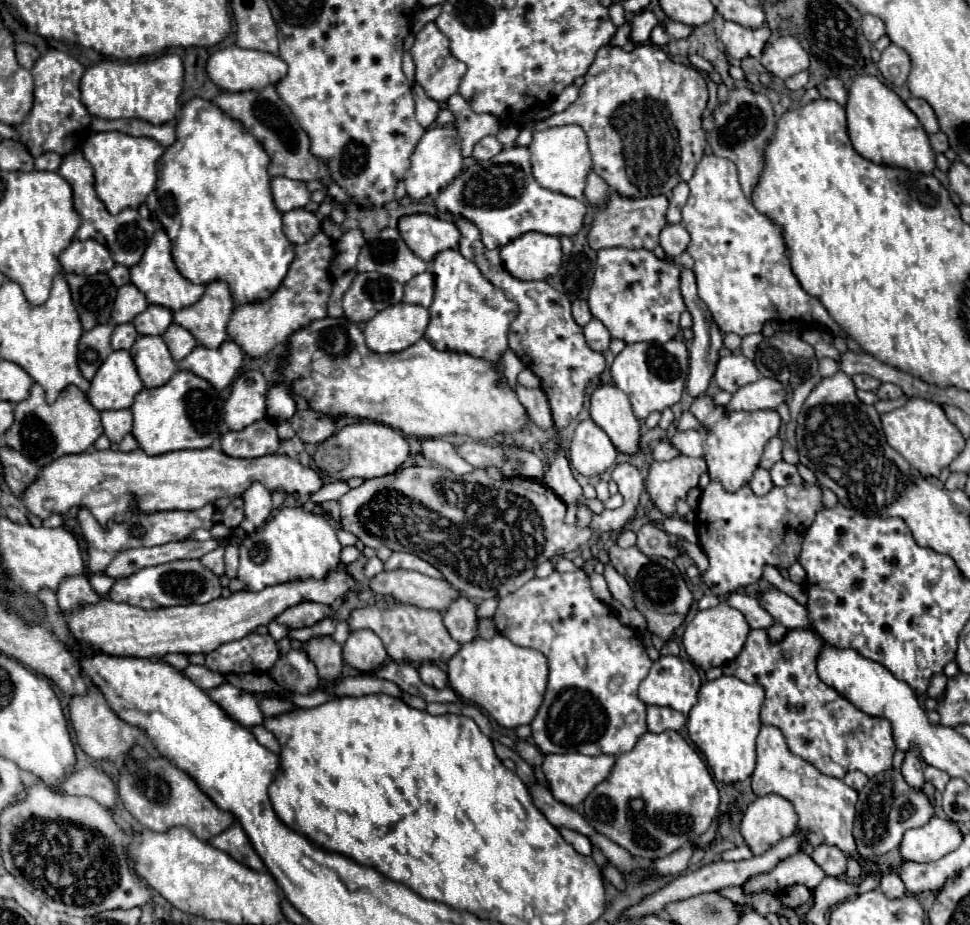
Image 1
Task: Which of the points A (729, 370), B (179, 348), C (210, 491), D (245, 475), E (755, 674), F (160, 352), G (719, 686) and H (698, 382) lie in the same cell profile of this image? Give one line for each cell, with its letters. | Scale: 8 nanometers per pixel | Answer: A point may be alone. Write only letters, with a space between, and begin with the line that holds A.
A
B
C D
E
F
G
H

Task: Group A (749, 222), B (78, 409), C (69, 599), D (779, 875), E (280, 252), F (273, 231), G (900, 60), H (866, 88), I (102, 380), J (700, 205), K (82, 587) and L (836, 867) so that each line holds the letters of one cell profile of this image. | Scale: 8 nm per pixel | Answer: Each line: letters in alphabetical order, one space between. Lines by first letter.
A J
B
C K
D
E F
G
H
I
L

